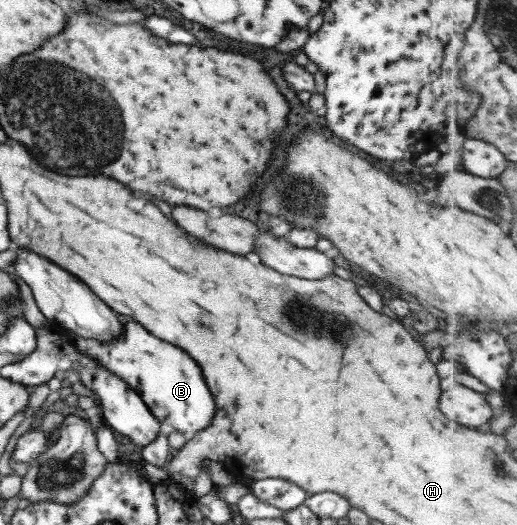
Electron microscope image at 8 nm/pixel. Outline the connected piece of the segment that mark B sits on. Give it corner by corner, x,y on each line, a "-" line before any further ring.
124,318
124,322
118,337
108,343
73,337
72,344
135,390
157,422
168,424
186,441
190,440
211,423
215,413
200,367
180,348
155,338
136,321

